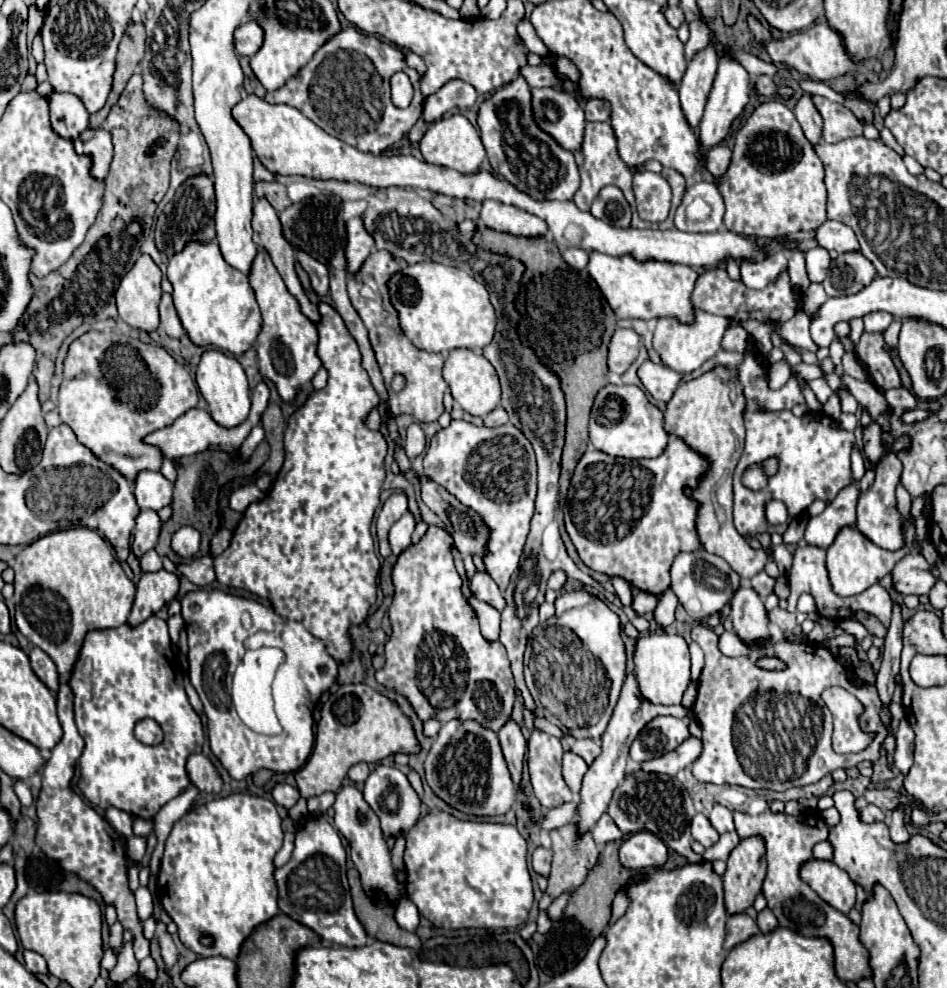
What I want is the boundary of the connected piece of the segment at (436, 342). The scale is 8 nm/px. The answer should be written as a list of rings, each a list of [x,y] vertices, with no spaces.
[[[422,262],[402,268],[392,276],[388,282],[390,298],[394,308],[400,314],[400,326],[404,334],[422,350],[426,352],[450,352],[454,348],[470,348],[470,350],[482,350],[492,342],[494,330],[496,330],[496,310],[490,304],[490,294],[484,288],[484,284],[476,282],[470,274],[466,274],[460,268],[436,264],[436,262]]]

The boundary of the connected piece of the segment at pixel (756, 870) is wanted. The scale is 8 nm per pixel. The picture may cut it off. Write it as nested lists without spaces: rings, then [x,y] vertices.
[[[760,836],[740,840],[740,844],[730,852],[728,866],[722,876],[728,914],[744,912],[760,894],[766,874],[764,852],[764,838]]]

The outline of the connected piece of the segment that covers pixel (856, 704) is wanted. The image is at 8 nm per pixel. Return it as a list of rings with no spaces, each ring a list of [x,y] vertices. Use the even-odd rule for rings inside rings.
[[[840,686],[824,690],[822,700],[826,702],[834,716],[834,736],[832,736],[834,752],[850,754],[866,750],[876,734],[864,732],[860,728],[860,716],[864,714],[862,702],[852,692]]]

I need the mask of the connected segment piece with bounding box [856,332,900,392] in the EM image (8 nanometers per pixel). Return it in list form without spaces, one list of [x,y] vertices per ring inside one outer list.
[[[864,332],[860,344],[856,346],[856,356],[868,364],[870,378],[880,386],[882,392],[890,388],[900,388],[900,374],[892,362],[890,350],[882,334]]]

